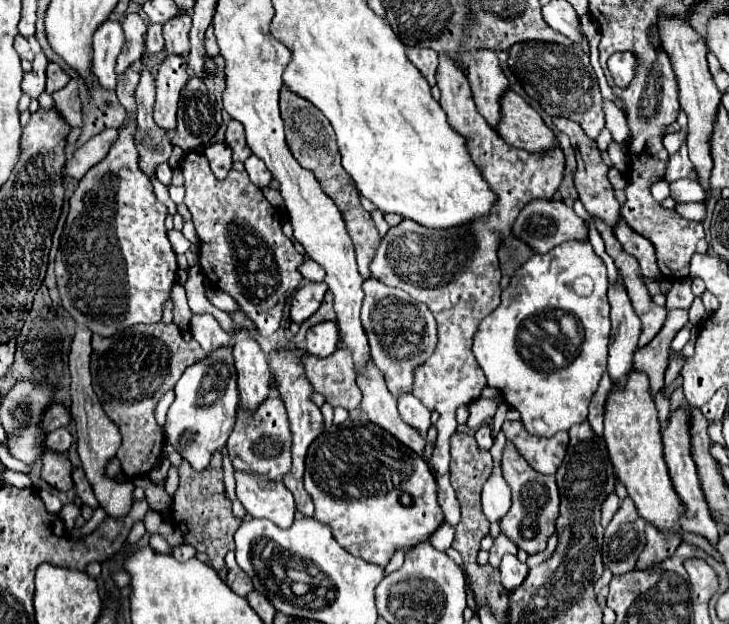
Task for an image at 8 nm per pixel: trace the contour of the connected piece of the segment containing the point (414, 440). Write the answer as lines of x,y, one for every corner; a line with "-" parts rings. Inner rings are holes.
371,357
365,363
365,367
359,369
357,385
363,393
361,409
367,413
369,421
373,421
375,425
381,425
391,435
395,435
401,443
405,443
409,449
413,449
415,453
421,455
423,447
425,447
423,437
417,433
417,429
413,429
411,425
405,425
405,421
401,421
401,415
397,411
397,399
389,393
389,389
385,385
385,377
377,369
377,365
373,365

